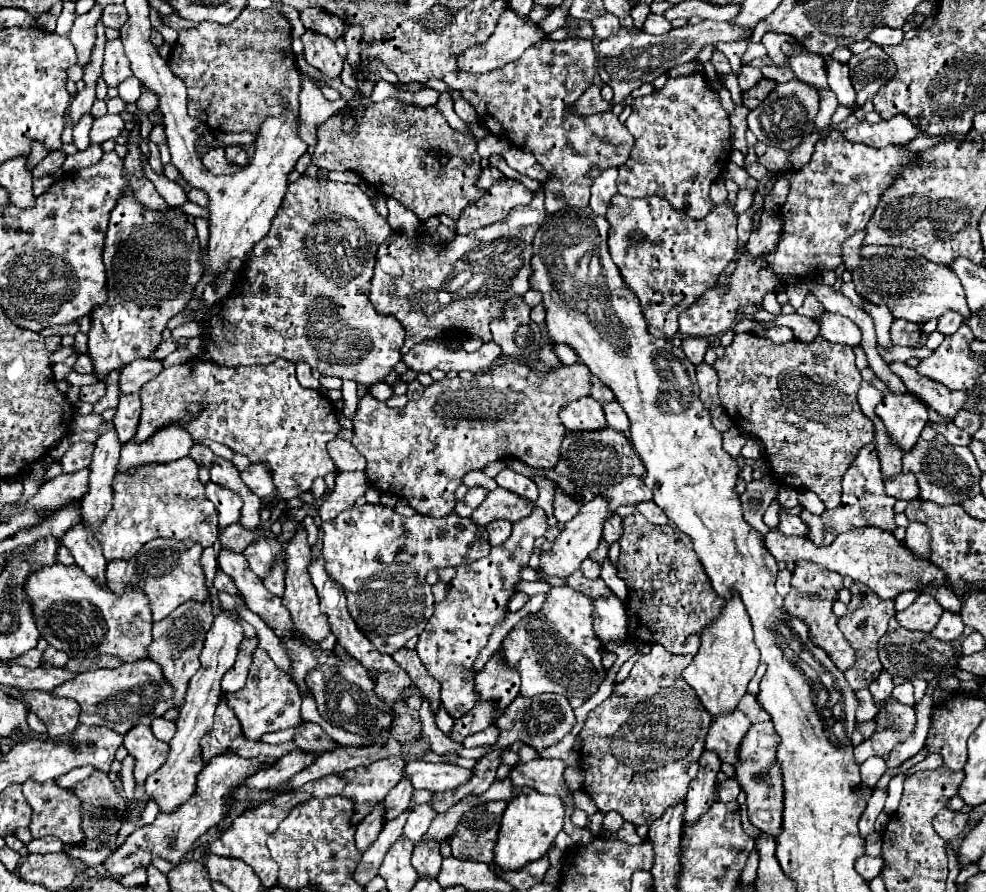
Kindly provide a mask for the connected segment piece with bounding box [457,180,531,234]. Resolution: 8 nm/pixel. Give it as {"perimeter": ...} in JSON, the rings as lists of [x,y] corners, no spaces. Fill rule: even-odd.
{"perimeter":[[[515,180],[495,182],[479,202],[467,206],[461,212],[457,220],[457,232],[469,234],[475,228],[495,224],[503,220],[513,206],[529,202],[531,202],[531,190],[527,190],[521,182]]]}

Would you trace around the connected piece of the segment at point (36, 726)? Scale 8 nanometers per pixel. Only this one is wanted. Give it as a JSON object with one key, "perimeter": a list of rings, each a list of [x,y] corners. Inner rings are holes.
{"perimeter":[[[29,711],[26,720],[29,728],[32,731],[38,734],[47,735],[47,729],[45,724],[34,712]]]}

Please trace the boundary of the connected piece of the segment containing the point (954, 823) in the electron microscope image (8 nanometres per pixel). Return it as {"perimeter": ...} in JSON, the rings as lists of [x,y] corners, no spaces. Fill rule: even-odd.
{"perimeter":[[[945,808],[943,812],[939,812],[933,820],[933,828],[939,832],[939,836],[943,836],[947,842],[953,842],[961,836],[961,832],[965,830],[969,822],[969,814],[957,812],[957,810],[949,810]]]}

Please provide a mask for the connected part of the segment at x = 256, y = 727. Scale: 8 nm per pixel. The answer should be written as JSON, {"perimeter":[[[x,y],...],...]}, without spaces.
{"perimeter":[[[257,648],[253,652],[253,662],[249,668],[247,684],[241,690],[231,692],[227,696],[227,704],[233,708],[235,716],[241,722],[243,734],[249,740],[259,740],[263,734],[301,724],[303,722],[300,712],[301,702],[297,684],[291,680],[289,674],[277,668],[277,664],[269,658],[269,654],[263,648]]]}

